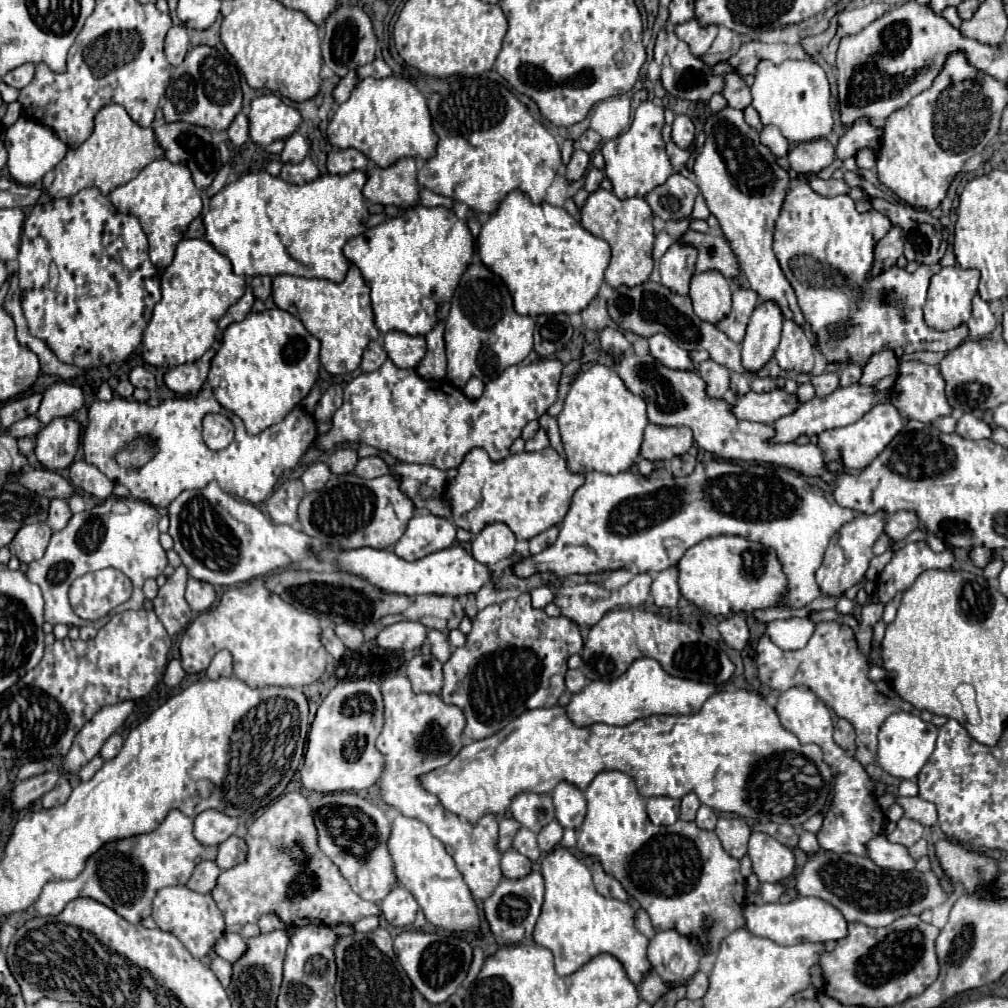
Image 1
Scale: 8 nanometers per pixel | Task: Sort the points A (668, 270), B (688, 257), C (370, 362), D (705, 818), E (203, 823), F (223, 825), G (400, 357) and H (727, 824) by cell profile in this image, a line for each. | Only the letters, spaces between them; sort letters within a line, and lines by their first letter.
A B
C
D
E F
G
H

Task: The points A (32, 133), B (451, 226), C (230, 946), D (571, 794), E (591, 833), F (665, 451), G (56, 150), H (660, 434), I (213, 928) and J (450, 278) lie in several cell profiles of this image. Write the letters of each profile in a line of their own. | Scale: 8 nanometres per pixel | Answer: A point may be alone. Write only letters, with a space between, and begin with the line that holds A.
A G
B J
C
D
E
F H
I

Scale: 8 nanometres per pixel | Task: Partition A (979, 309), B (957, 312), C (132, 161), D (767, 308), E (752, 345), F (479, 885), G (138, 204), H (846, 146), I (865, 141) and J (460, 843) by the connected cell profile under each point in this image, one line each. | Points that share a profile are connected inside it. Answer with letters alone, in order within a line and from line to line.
A
B
C
D E
F J
G
H I

